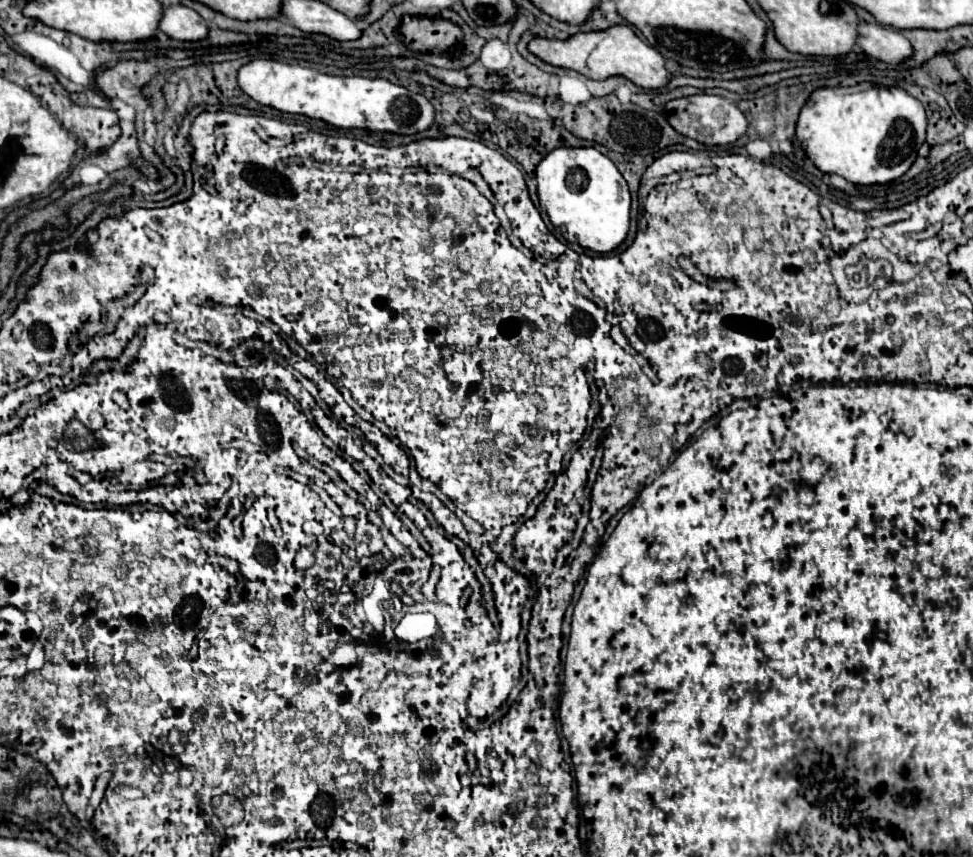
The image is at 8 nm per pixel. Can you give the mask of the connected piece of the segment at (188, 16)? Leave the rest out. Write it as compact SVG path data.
M165 5L159 19L159 29L181 41L197 41L207 35L207 21L199 17L197 11L183 5Z

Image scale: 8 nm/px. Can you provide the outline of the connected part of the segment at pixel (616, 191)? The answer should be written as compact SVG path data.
M559 147L549 151L535 169L535 181L541 207L547 211L553 227L569 243L579 243L583 249L591 249L595 253L609 253L627 237L631 205L627 183L617 171L615 163L603 153L599 153L595 147Z

